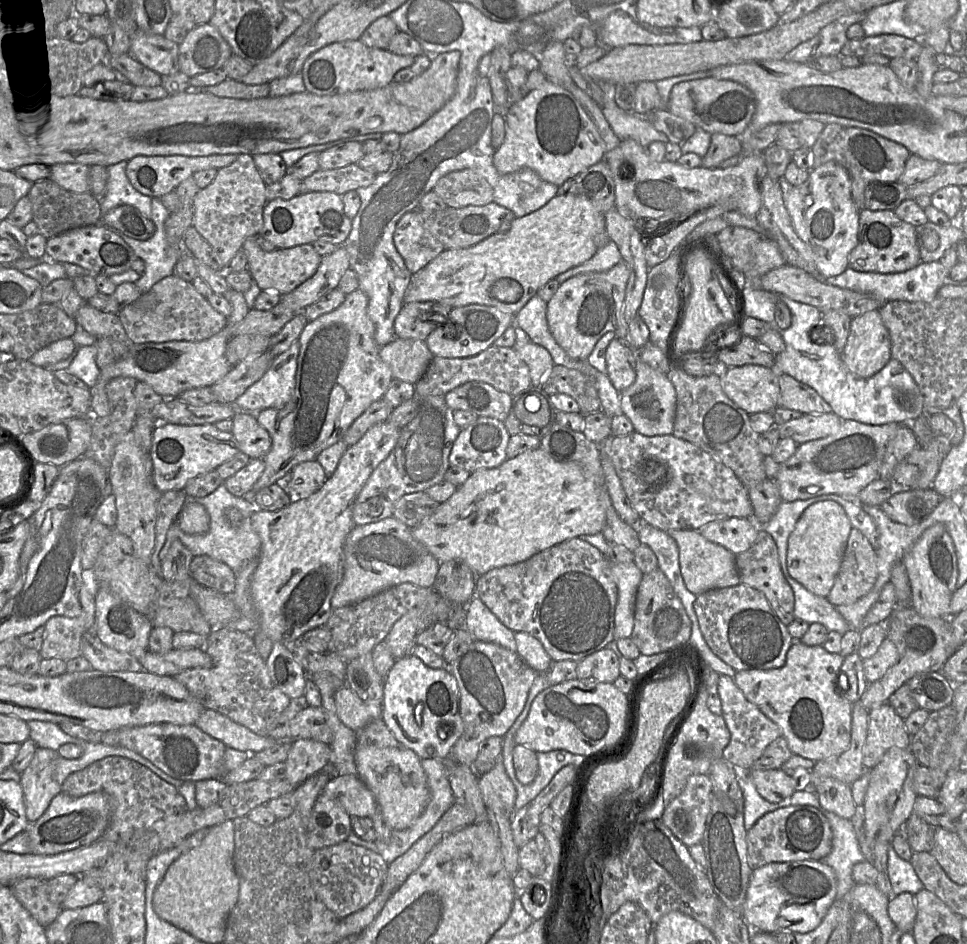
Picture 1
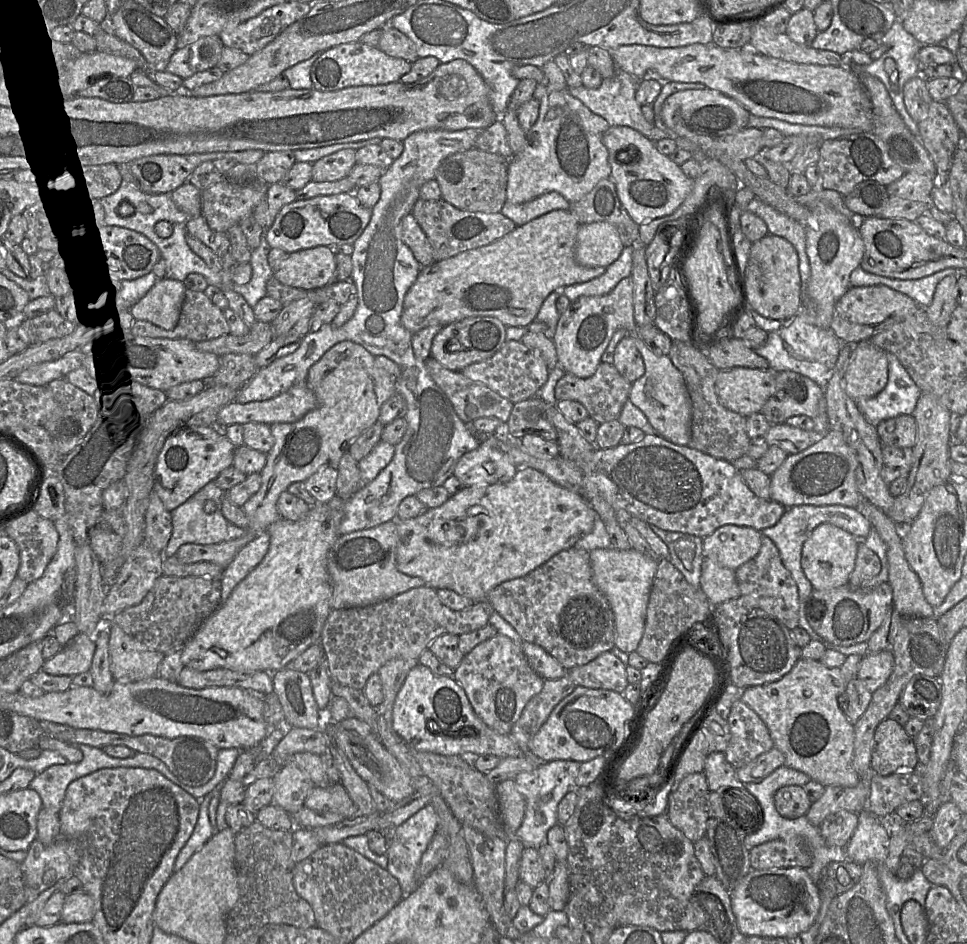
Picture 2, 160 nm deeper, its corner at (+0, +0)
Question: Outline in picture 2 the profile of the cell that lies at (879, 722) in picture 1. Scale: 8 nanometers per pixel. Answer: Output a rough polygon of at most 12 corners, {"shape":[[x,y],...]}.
{"shape":[[896,721],[874,734],[873,773],[919,767],[914,738]]}

